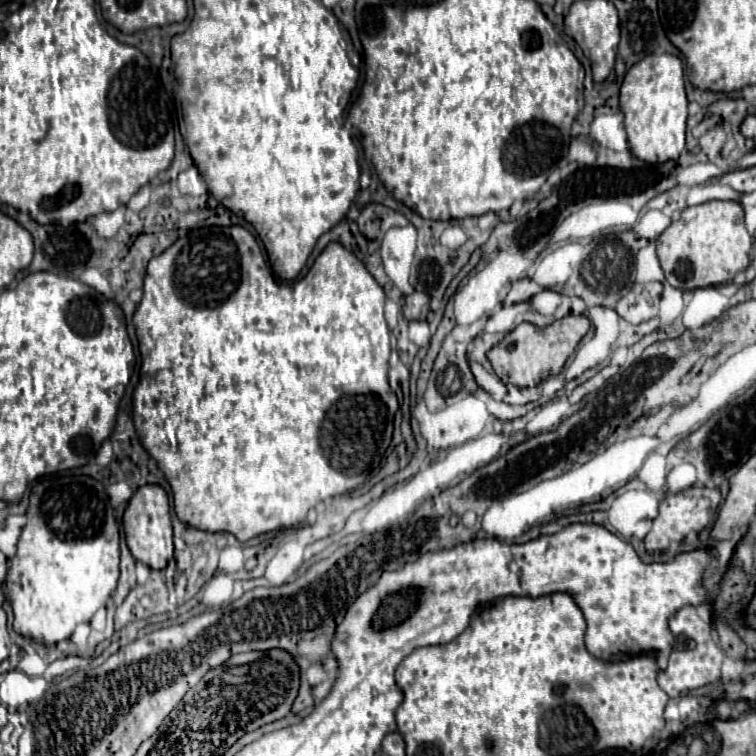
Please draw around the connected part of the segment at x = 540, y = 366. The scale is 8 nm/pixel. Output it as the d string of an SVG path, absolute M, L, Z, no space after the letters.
M566 315L542 329L532 323L520 323L486 355L488 355L488 361L492 363L494 373L504 383L512 383L516 387L536 387L542 379L550 375L558 375L562 371L566 359L574 353L576 345L588 333L588 329L590 329L590 321L584 315L580 317Z

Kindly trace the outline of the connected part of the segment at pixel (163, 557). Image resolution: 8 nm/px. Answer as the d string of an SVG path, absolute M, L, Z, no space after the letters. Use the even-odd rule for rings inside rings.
M142 485L128 501L124 511L124 535L132 555L152 569L164 569L172 559L172 523L170 523L170 501L160 485Z

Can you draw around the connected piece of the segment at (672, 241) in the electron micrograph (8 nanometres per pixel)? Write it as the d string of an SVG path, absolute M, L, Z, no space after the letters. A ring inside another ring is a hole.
M708 201L696 207L686 207L676 221L658 237L656 253L666 281L680 291L694 291L698 287L710 287L720 283L730 283L734 275L748 267L748 251L752 247L752 237L744 225L744 213L738 201Z

